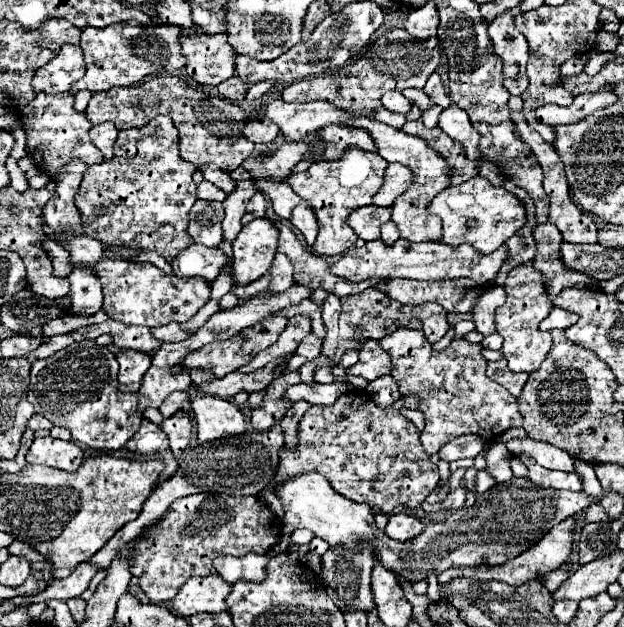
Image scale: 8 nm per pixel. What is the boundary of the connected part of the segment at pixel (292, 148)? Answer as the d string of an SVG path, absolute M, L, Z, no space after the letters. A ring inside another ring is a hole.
M285 142L273 156L269 156L267 160L257 160L257 158L247 158L245 162L245 170L251 176L259 176L265 180L275 180L275 182L283 182L289 178L293 166L303 158L303 154L307 152L307 144L305 142Z

